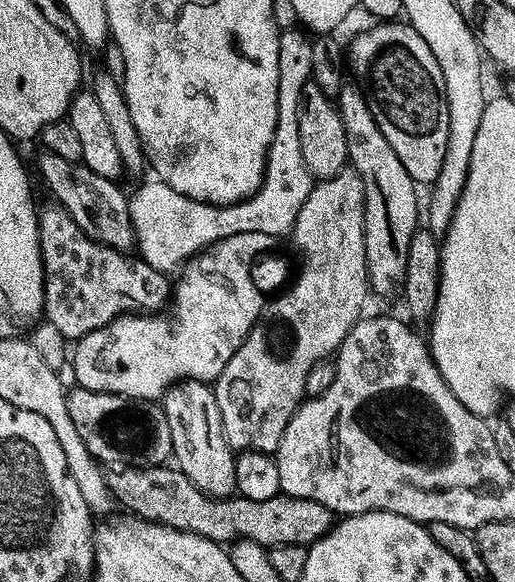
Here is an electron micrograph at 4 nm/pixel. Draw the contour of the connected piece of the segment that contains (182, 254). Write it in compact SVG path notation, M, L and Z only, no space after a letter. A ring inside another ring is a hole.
M296 28L285 29L280 35L279 79L277 81L277 124L266 155L266 170L261 188L250 198L228 206L212 206L176 192L174 188L151 179L129 199L137 251L152 268L168 274L190 256L241 232L262 232L280 238L293 229L296 216L308 198L314 179L304 164L300 147L299 111L303 88L313 75L311 39Z

